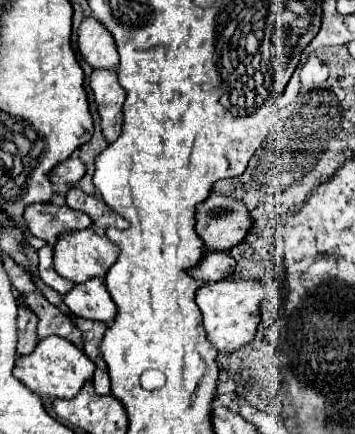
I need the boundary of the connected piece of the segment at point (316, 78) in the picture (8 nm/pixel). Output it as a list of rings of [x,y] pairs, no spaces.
[[[309,56],[307,64],[301,68],[301,86],[303,88],[315,88],[319,84],[323,84],[329,76],[327,66],[317,58],[317,56]]]

